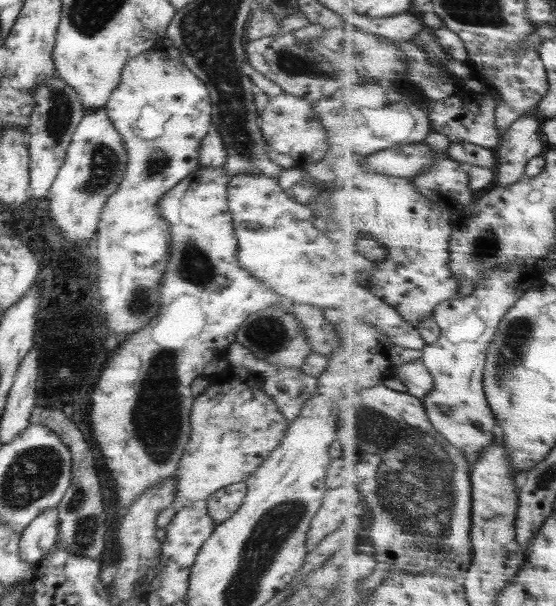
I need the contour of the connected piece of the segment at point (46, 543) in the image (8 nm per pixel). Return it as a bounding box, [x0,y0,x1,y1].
[20,507,59,566]

